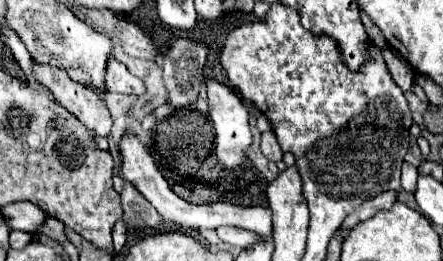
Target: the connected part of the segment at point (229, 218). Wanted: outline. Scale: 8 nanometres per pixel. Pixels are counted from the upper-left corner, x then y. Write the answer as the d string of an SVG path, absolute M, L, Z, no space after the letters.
M125 134L121 144L119 144L121 154L123 154L123 176L125 180L129 180L131 184L135 184L139 188L139 192L157 208L157 212L163 216L163 220L175 222L183 228L219 228L219 226L237 226L243 230L253 230L257 234L271 234L271 210L269 208L261 208L261 206L253 206L253 208L243 208L243 206L235 206L229 202L211 202L211 204L191 204L183 198L179 198L167 184L167 180L161 176L153 156L149 154L149 150L133 136L133 134Z

